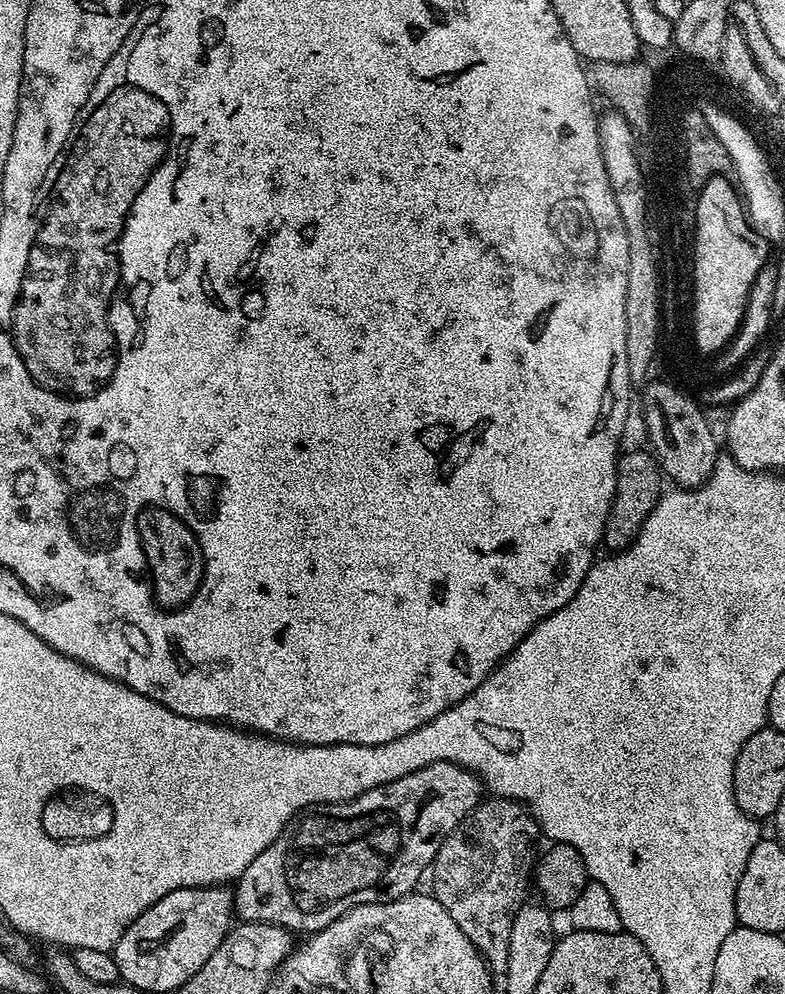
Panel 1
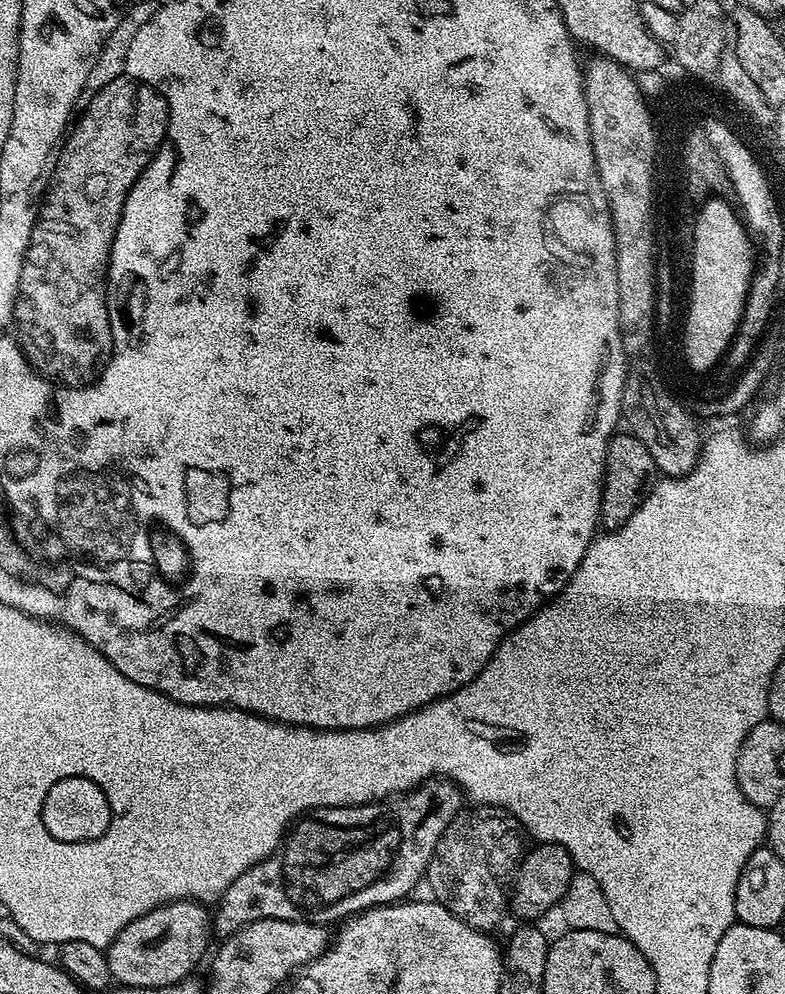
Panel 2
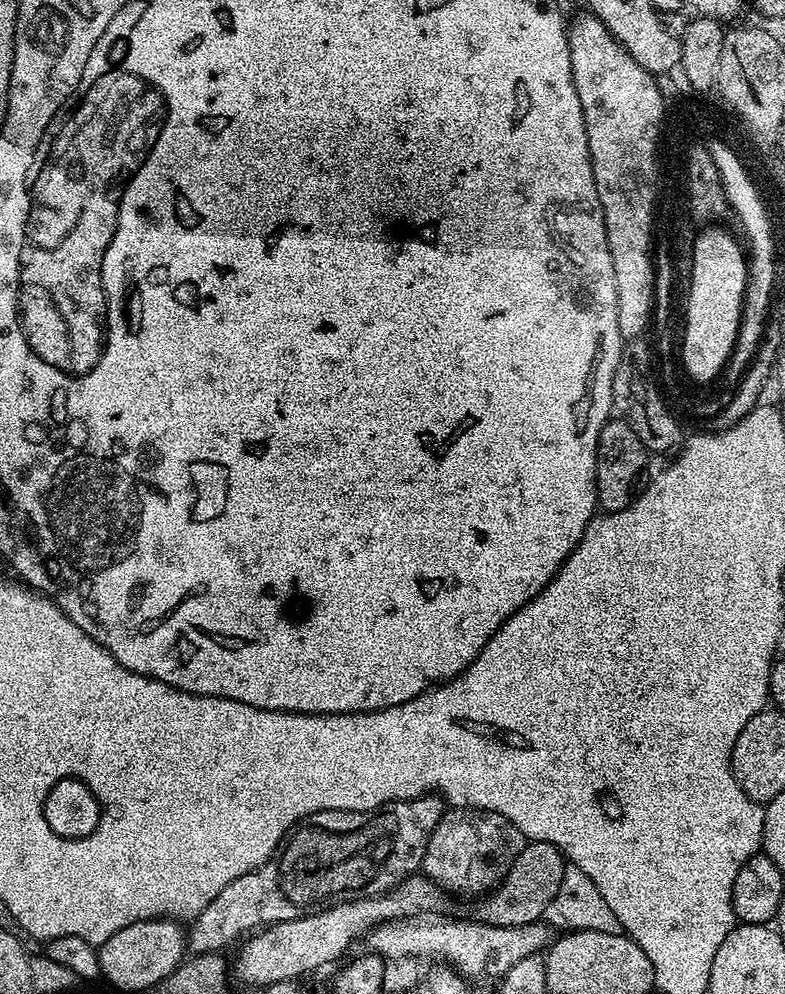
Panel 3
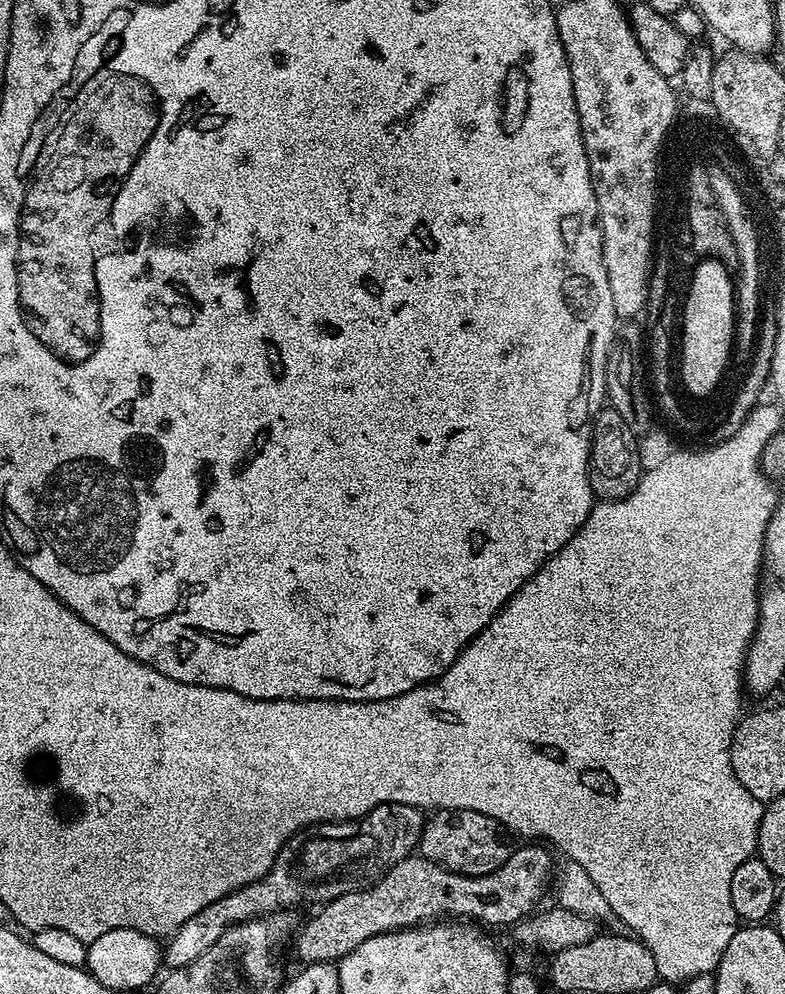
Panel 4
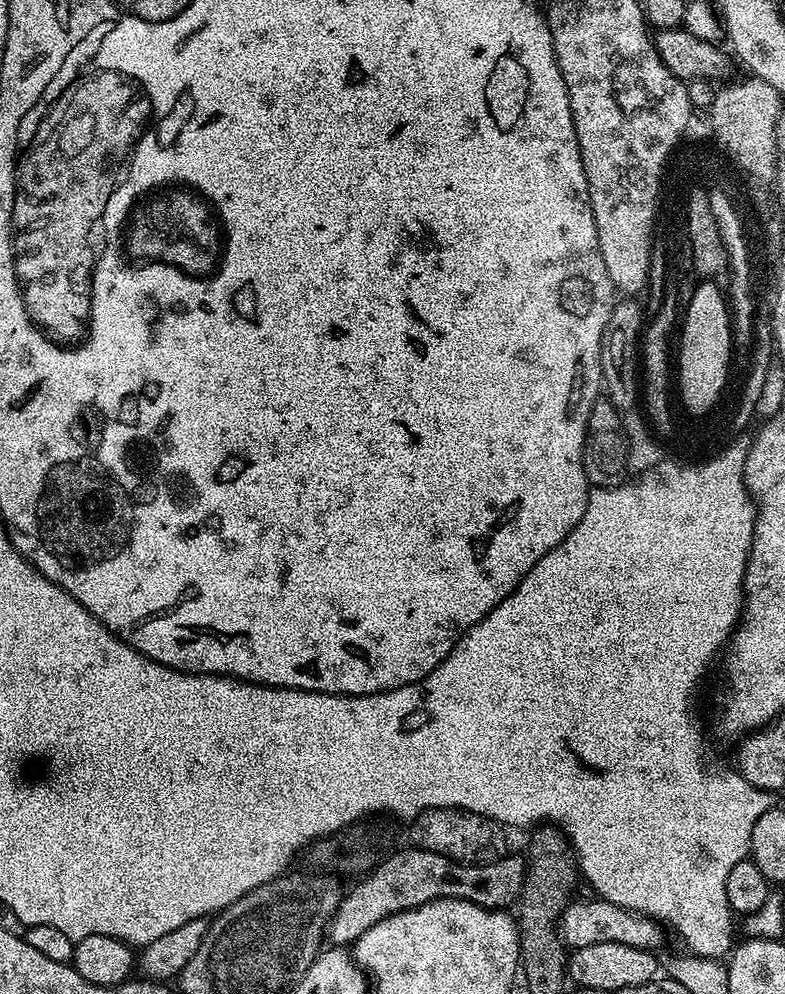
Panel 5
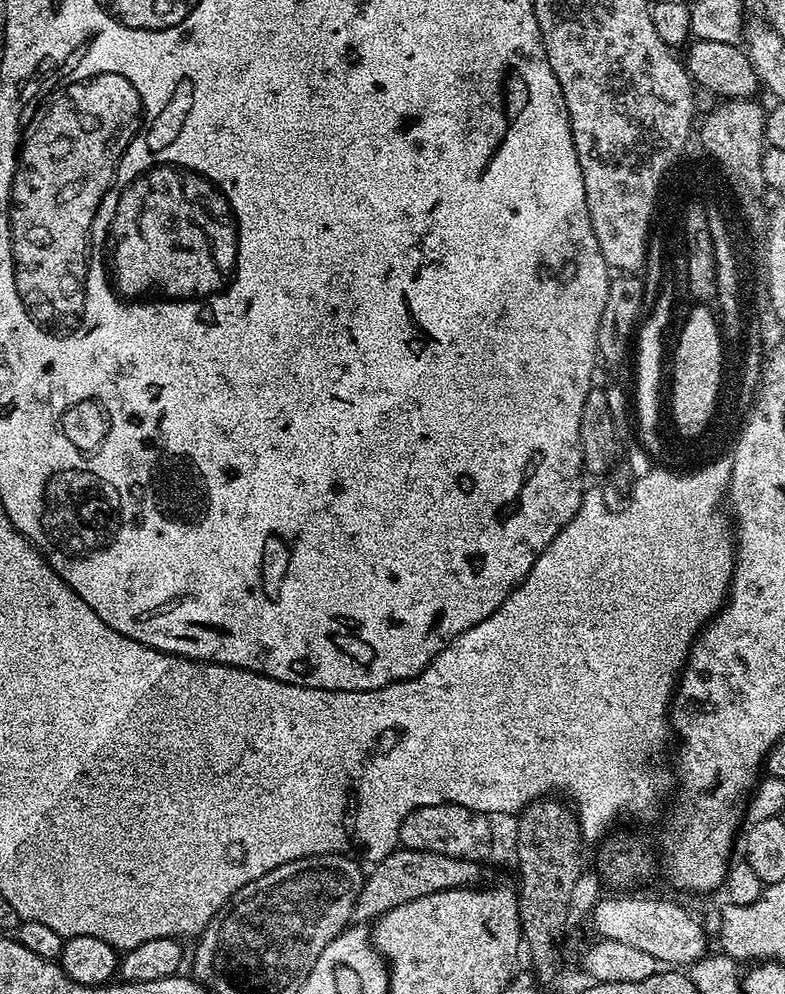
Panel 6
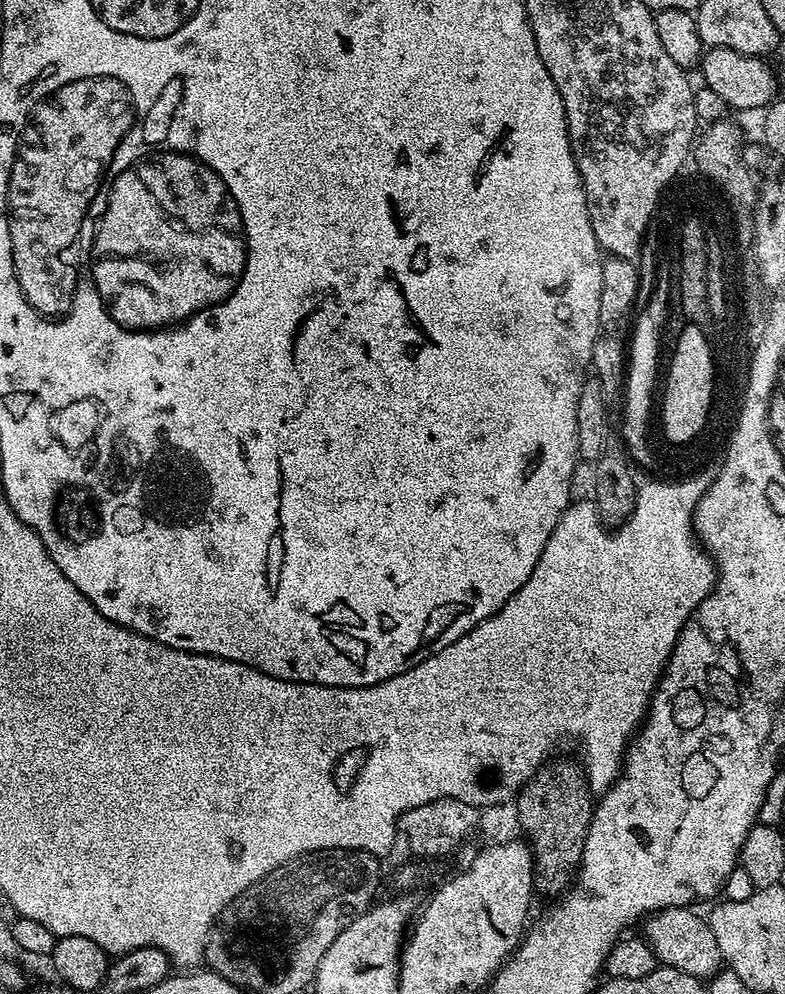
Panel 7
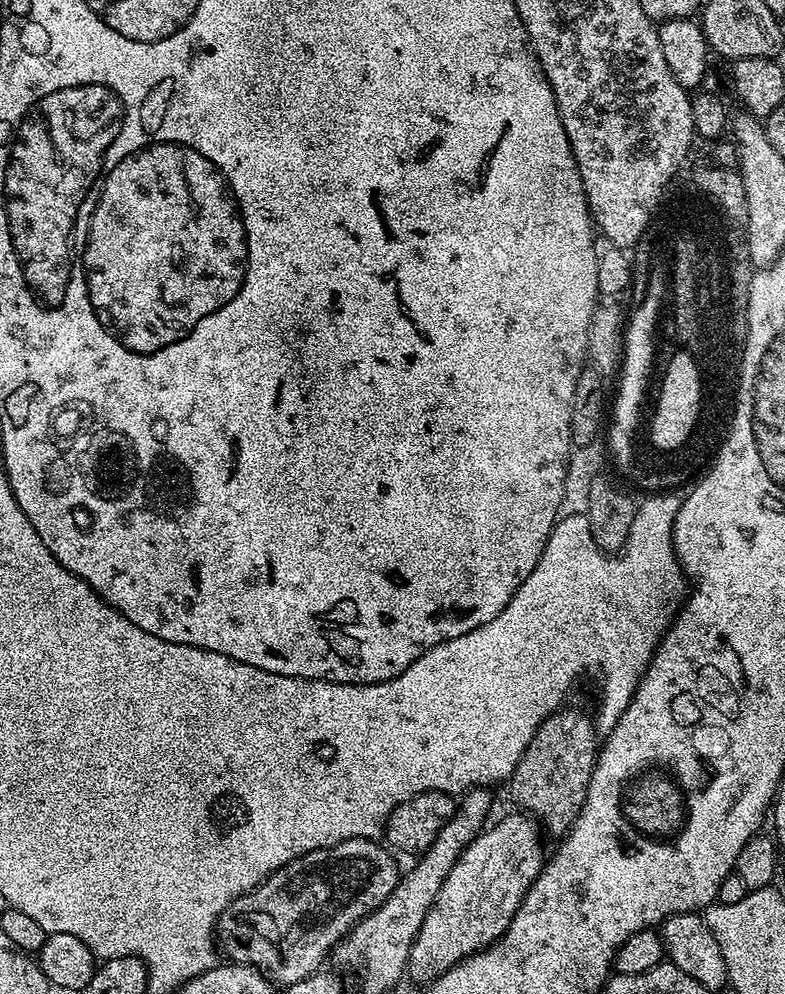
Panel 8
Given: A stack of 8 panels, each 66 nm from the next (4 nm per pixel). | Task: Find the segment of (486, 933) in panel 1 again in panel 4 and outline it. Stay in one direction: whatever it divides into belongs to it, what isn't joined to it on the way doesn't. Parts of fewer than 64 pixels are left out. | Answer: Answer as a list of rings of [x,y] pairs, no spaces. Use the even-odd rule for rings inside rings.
[[[436,810],[424,821],[418,852],[444,868],[467,876],[481,876],[498,870],[510,858],[514,848],[508,845],[508,839],[504,825],[478,810]]]

